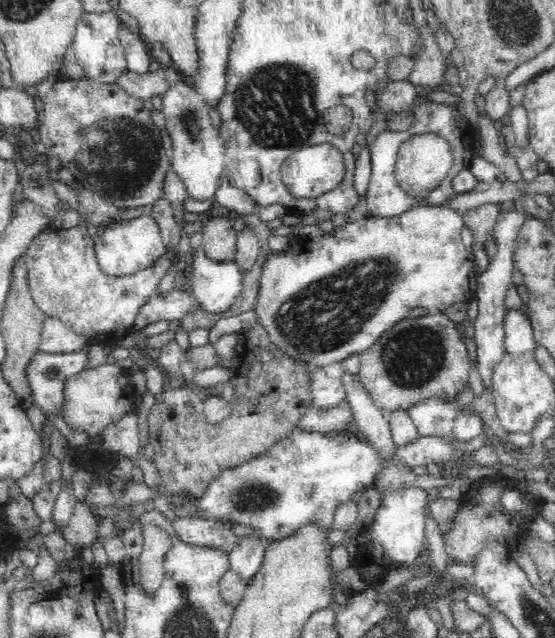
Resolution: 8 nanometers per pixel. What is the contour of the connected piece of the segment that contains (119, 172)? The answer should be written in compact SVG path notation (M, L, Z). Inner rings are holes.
M57 79L44 99L43 103L43 119L39 123L38 131L40 133L40 143L47 147L47 155L55 155L62 163L62 168L69 169L74 176L75 185L85 190L96 191L103 196L108 202L113 202L115 206L122 209L131 207L141 207L141 205L151 205L155 200L163 198L163 186L167 171L171 169L171 153L163 148L161 144L161 130L155 126L153 119L154 113L145 110L143 101L137 97L127 94L121 86L116 82L105 84L104 82L73 80L73 79Z

